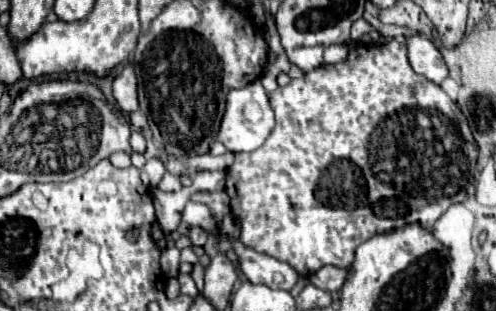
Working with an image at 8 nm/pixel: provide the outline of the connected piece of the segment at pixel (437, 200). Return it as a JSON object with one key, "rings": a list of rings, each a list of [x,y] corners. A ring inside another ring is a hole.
{"rings":[[[391,38],[389,42],[377,44],[377,46],[353,46],[351,52],[349,52],[349,56],[347,56],[347,60],[343,60],[343,62],[339,62],[339,64],[325,64],[325,66],[319,66],[319,68],[307,72],[305,76],[291,80],[287,86],[277,88],[275,92],[271,92],[271,94],[269,94],[269,102],[271,102],[271,108],[273,108],[273,112],[275,112],[277,124],[275,124],[275,128],[271,130],[269,138],[265,140],[265,144],[263,144],[261,148],[253,150],[253,152],[247,152],[247,154],[235,154],[233,166],[227,170],[227,180],[229,180],[229,182],[227,182],[227,194],[231,196],[231,212],[233,212],[233,216],[241,222],[241,242],[243,242],[245,246],[257,250],[257,252],[263,252],[263,254],[269,254],[269,256],[273,256],[273,258],[277,258],[277,260],[281,260],[281,262],[287,262],[287,264],[289,264],[291,268],[295,268],[297,274],[301,274],[303,278],[309,278],[309,276],[315,274],[321,266],[329,266],[329,264],[331,264],[331,266],[337,266],[337,268],[349,270],[349,268],[351,268],[351,262],[353,262],[353,256],[355,256],[355,248],[357,248],[361,242],[365,242],[367,238],[371,238],[373,234],[377,234],[377,232],[387,232],[387,230],[391,230],[393,226],[399,228],[399,226],[405,226],[405,224],[411,224],[411,222],[421,222],[423,226],[427,226],[427,228],[431,230],[433,224],[435,224],[435,220],[437,220],[451,204],[465,200],[465,188],[467,188],[467,184],[469,184],[469,180],[471,180],[471,164],[477,164],[477,144],[475,144],[473,134],[471,134],[471,130],[469,130],[467,118],[465,118],[465,114],[459,110],[459,106],[457,106],[435,82],[431,82],[431,80],[427,80],[427,78],[423,78],[423,76],[419,76],[419,74],[413,72],[413,68],[411,68],[409,62],[407,62],[407,48],[405,48],[403,40]],[[395,112],[403,112],[403,136],[401,136],[401,138],[403,138],[403,148],[391,148],[391,150],[389,150],[391,156],[389,156],[389,154],[387,154],[387,156],[381,156],[379,160],[375,160],[375,162],[379,162],[379,164],[371,164],[371,162],[369,162],[369,142],[371,142],[371,134],[373,134],[373,130],[377,130],[381,118],[387,118],[387,116],[391,116],[391,114],[395,114]]]}

